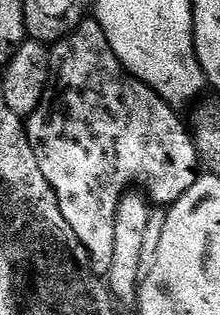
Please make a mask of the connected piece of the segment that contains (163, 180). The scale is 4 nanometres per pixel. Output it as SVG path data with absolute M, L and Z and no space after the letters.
M95 20L79 23L66 38L52 43L49 76L51 81L45 88L43 100L39 108L28 115L25 131L31 152L35 152L35 160L39 160L39 172L43 172L59 200L63 220L67 220L71 232L79 236L93 271L105 276L111 268L111 259L115 257L115 212L122 194L137 187L150 203L161 208L172 206L198 180L197 149L192 133L183 118L177 115L180 113L125 69L115 56L103 28Z

